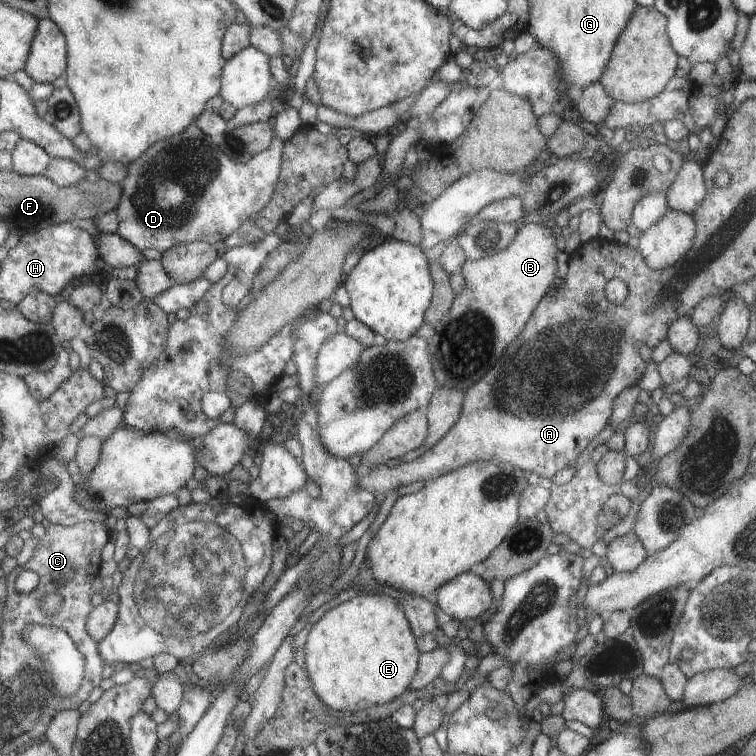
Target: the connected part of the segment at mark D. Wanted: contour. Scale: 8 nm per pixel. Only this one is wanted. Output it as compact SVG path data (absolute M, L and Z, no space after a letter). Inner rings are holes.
M197 122L191 124L180 135L156 143L140 159L127 166L129 172L122 182L124 194L121 206L117 208L121 218L118 234L142 250L156 248L162 253L184 243L208 241L214 245L220 240L225 241L251 216L260 214L273 202L281 182L286 145L284 139L277 137L268 150L257 154L250 162L241 163L228 156L216 138L206 134Z

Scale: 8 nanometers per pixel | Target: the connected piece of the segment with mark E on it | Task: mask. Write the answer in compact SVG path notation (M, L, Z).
M388 590L382 594L364 594L356 596L351 600L343 602L339 606L336 606L325 612L322 618L318 619L318 624L311 632L308 642L305 644L306 648L306 666L311 674L315 686L315 692L318 693L322 700L326 701L326 704L330 708L338 711L350 711L356 712L364 708L370 708L370 706L378 706L389 703L395 698L398 698L401 694L404 694L411 686L411 682L417 673L417 666L419 665L419 654L418 647L416 646L416 636L412 632L410 623L404 614L401 602L398 599L392 598L388 594Z

